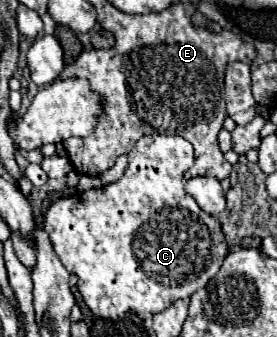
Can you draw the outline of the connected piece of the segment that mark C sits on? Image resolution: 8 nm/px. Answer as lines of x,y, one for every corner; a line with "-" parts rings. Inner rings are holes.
146,135
128,153
128,167
126,167
124,175
118,181
114,181
110,185
104,185
104,187
98,187
98,189
90,189
90,191
84,191
84,193
76,193
76,195
58,199
58,201
54,201
50,205
50,209
46,213
46,221
44,221
44,231
50,235
54,251
60,257
62,265
70,273
78,275
78,291
84,297
84,303
88,305
88,309
96,317
102,317
102,319
122,319
128,311
134,311
140,317
156,315
156,313
168,309
176,299
190,299
192,293
196,293
198,289
206,287
206,283
218,273
224,257
228,255
228,245
224,241
220,221
216,221
212,215
204,213
198,207
198,203
190,195
186,195
186,191
184,191
184,183
186,183
184,181
184,171
190,169
192,163
194,163
192,145
186,139
182,139
180,135
172,135
172,137
168,137
168,135

